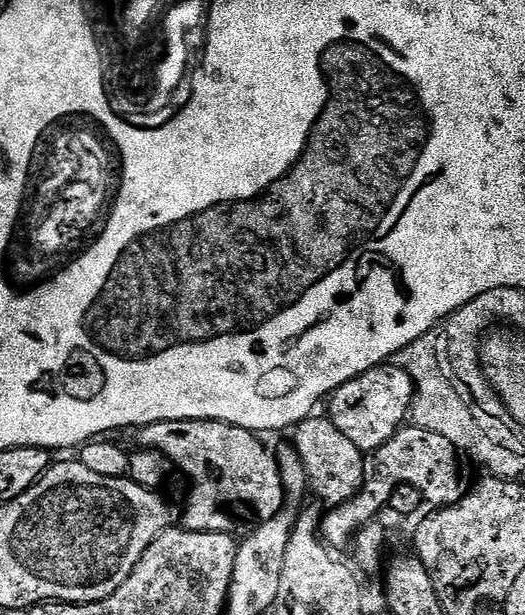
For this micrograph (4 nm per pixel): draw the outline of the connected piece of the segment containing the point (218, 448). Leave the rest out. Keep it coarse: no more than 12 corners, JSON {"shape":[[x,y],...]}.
{"shape":[[221,421],[135,430],[188,476],[183,528],[247,535],[279,513],[273,450]]}

